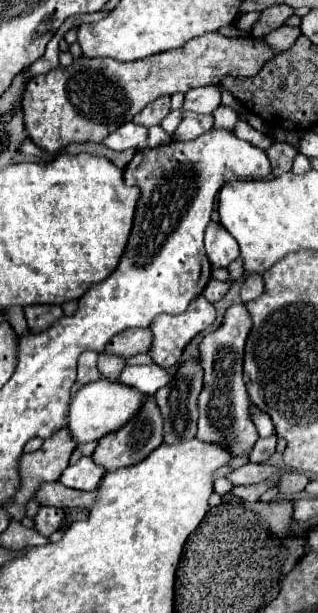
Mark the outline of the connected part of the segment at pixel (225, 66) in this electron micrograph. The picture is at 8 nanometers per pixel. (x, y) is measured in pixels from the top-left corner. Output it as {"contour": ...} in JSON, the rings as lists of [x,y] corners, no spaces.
{"contour":[[[208,33],[188,41],[184,49],[164,51],[134,63],[80,57],[66,69],[52,69],[46,75],[38,75],[28,81],[22,95],[26,133],[50,155],[60,153],[70,143],[102,143],[104,137],[132,121],[132,117],[154,99],[186,93],[194,87],[218,85],[226,75],[254,77],[274,55],[276,51],[264,39]]]}

